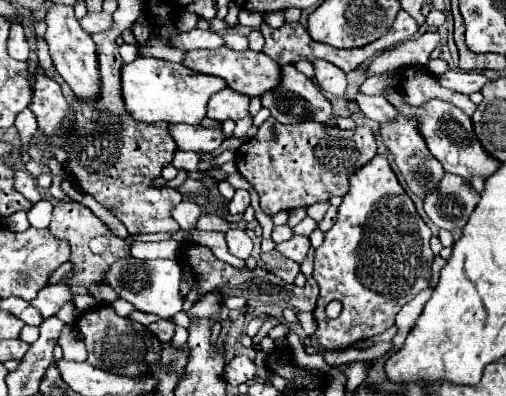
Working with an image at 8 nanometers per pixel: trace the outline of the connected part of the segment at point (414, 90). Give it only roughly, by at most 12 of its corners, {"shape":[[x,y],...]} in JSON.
{"shape":[[427,66],[403,68],[391,90],[409,106],[451,102],[467,116],[469,96],[443,88]]}

